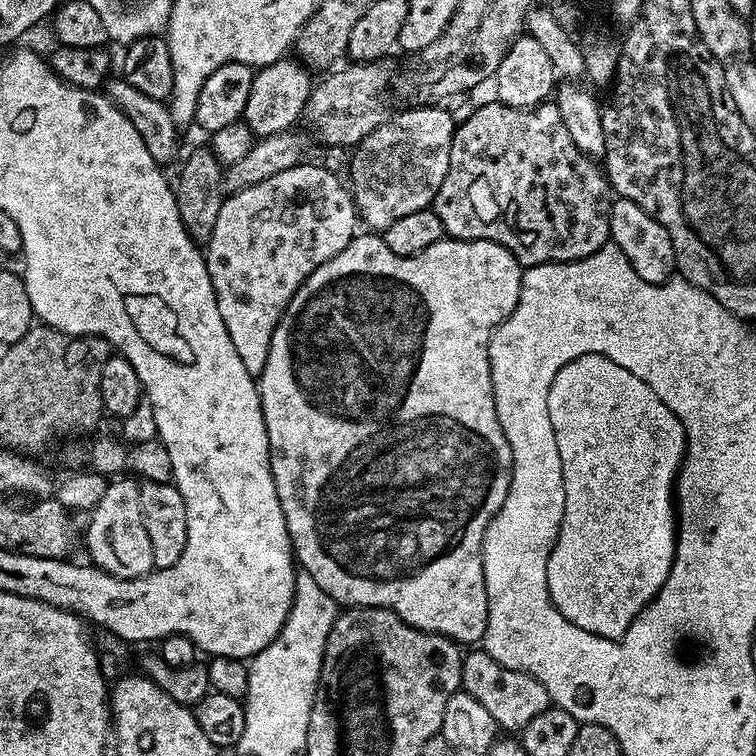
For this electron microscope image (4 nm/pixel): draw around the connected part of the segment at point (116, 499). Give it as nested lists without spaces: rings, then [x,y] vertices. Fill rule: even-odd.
[[[116,478],[109,483],[102,500],[90,512],[92,521],[88,524],[88,552],[91,563],[111,576],[123,580],[133,580],[139,576],[146,576],[153,571],[152,555],[150,554],[150,534],[146,534],[146,526],[142,518],[142,498],[140,497],[140,484],[135,479]]]

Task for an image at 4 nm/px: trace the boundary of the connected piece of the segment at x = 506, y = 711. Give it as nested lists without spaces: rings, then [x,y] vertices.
[[[472,650],[464,656],[462,678],[463,691],[470,693],[486,708],[500,730],[508,734],[518,734],[537,714],[550,707],[548,688],[542,686],[529,672],[519,672],[502,666],[489,652]]]

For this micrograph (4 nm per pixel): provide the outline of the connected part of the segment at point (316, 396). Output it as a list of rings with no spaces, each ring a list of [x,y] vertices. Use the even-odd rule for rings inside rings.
[[[363,234],[353,236],[346,246],[346,250],[342,250],[338,254],[334,254],[334,258],[322,262],[322,266],[318,266],[318,270],[314,270],[310,274],[310,278],[306,278],[306,282],[302,282],[302,286],[294,294],[294,298],[290,298],[290,302],[274,330],[274,338],[270,338],[270,354],[266,354],[266,366],[258,378],[260,405],[262,406],[262,414],[268,431],[268,441],[270,442],[270,470],[274,478],[274,486],[278,490],[278,502],[282,502],[282,514],[286,518],[286,530],[292,543],[292,555],[302,571],[310,574],[310,578],[314,578],[314,582],[318,582],[318,586],[322,586],[322,590],[326,590],[326,594],[330,594],[330,598],[334,598],[337,605],[353,608],[388,608],[394,614],[398,614],[398,618],[402,618],[407,624],[418,630],[446,636],[449,640],[454,640],[461,646],[467,646],[467,644],[472,644],[468,646],[476,646],[483,641],[486,634],[486,622],[488,621],[488,599],[486,598],[486,582],[484,581],[484,567],[482,566],[484,535],[486,534],[486,526],[498,514],[498,510],[506,498],[510,478],[512,477],[510,442],[506,442],[506,434],[498,422],[498,414],[494,406],[492,371],[488,361],[488,343],[492,340],[492,332],[495,328],[516,308],[518,294],[520,293],[522,266],[516,261],[514,254],[510,254],[510,250],[506,250],[500,244],[495,244],[493,240],[453,240],[445,238],[434,242],[434,246],[430,246],[413,256],[399,256],[394,254],[394,250],[390,250],[390,246],[386,246],[386,242],[379,235],[364,235],[368,236],[363,236]]]

